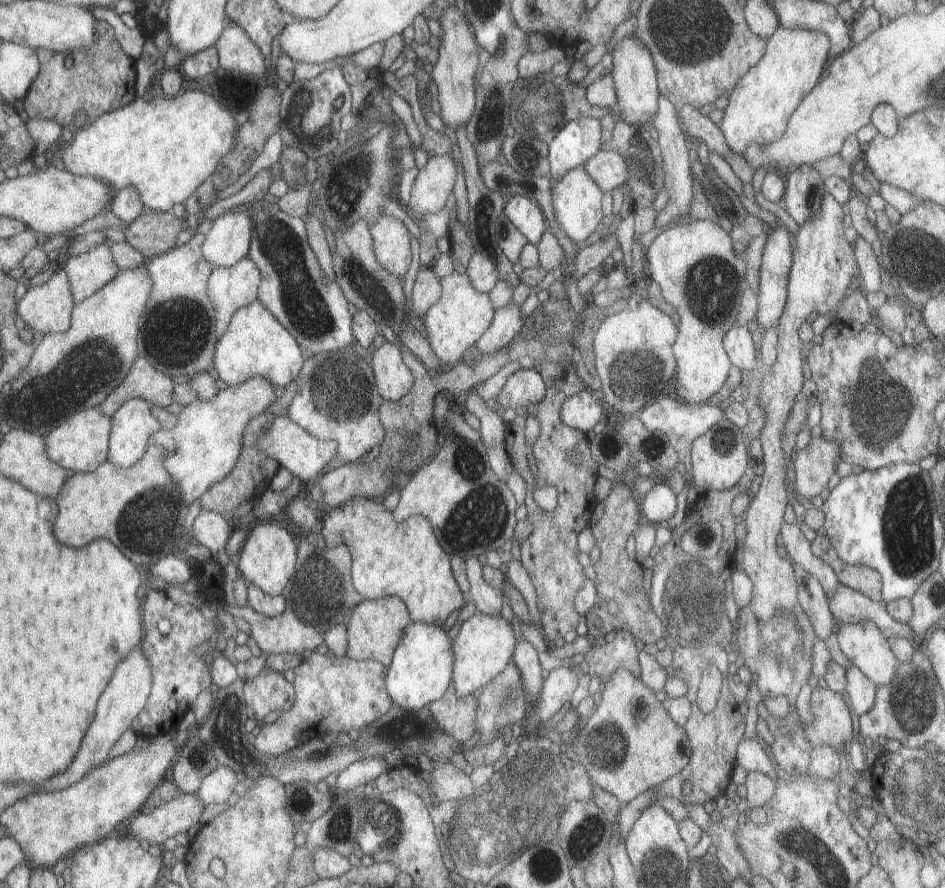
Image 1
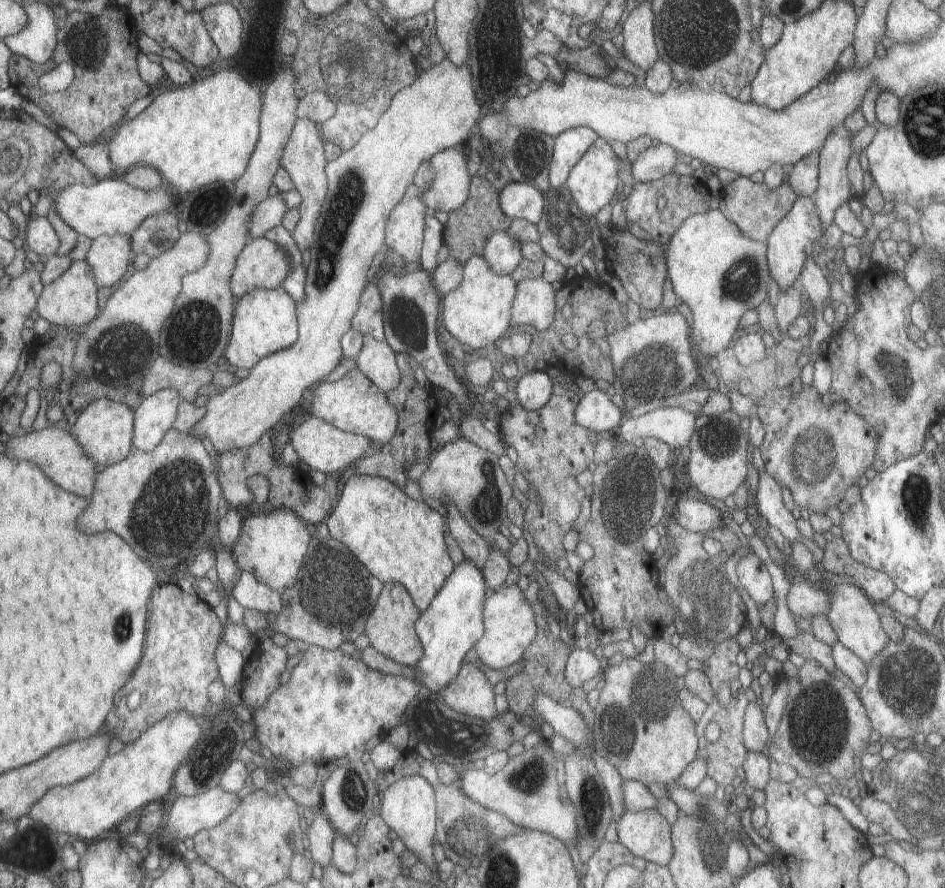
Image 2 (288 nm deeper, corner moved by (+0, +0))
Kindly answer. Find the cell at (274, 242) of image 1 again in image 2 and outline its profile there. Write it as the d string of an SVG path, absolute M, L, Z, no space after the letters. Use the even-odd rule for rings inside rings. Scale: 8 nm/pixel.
M279 226L275 230L271 230L269 234L265 234L265 238L277 240L281 246L285 246L285 250L289 250L289 256L293 258L293 274L289 276L289 280L283 284L285 290L289 290L289 294L293 294L293 298L297 298L297 302L303 302L307 298L307 290L309 290L309 270L303 268L303 248L299 246L295 232L289 232L285 226Z

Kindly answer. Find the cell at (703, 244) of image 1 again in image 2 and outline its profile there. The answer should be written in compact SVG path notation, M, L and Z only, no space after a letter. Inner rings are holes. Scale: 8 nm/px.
M721 210L689 216L667 244L667 276L673 282L675 296L687 302L695 314L691 338L703 364L709 356L727 348L733 332L739 328L741 316L757 310L767 300L769 284L773 282L767 252L767 242L745 236Z

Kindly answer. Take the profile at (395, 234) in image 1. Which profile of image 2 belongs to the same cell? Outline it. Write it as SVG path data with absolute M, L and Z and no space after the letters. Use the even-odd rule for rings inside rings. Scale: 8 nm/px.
M411 184L405 198L395 206L387 222L387 248L405 258L405 262L417 262L421 258L425 242L429 206L423 200L423 190Z

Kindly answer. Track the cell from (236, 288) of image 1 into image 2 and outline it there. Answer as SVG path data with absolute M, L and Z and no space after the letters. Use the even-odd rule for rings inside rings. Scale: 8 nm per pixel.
M253 238L239 258L233 278L237 300L253 290L277 290L293 274L293 258L289 250L271 238Z

